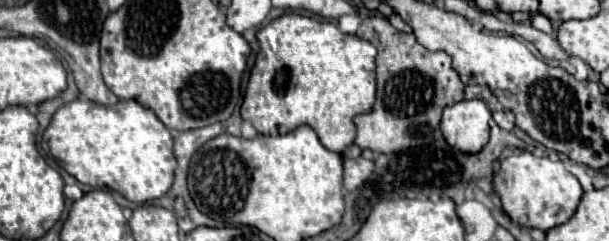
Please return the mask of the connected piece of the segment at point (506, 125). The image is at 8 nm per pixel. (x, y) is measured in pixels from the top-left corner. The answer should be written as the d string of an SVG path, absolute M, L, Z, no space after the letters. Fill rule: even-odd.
M495 111L493 113L493 119L505 131L511 131L515 127L515 115L511 111Z

